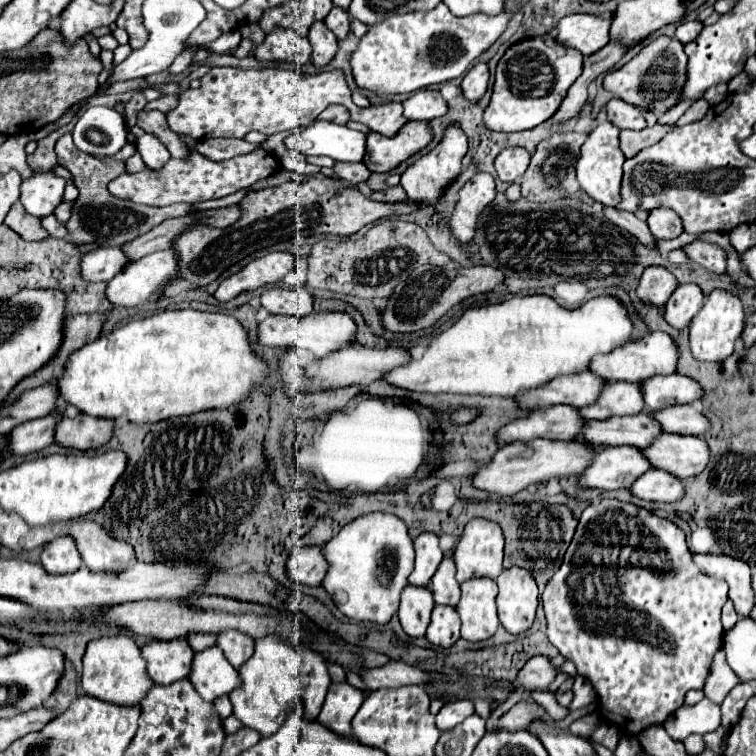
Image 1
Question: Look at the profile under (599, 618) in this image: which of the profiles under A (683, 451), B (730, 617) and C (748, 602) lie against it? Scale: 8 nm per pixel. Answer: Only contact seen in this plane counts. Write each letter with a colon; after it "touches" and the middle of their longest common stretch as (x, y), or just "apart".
A: apart
B: touches (721, 615)
C: touches (711, 576)

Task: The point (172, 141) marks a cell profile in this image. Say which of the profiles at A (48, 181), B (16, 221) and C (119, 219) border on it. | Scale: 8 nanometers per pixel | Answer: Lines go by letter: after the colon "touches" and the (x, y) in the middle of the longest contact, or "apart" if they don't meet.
A: apart
B: apart
C: apart

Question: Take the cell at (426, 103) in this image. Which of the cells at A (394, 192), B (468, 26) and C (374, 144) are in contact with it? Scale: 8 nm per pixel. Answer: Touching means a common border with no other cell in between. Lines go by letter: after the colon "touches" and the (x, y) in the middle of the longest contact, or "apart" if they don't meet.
A: apart
B: touches (422, 88)
C: touches (419, 120)

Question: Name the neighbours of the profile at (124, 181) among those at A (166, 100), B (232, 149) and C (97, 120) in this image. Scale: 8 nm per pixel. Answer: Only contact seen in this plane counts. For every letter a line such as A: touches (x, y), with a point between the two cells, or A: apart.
A: apart
B: touches (222, 159)
C: apart

